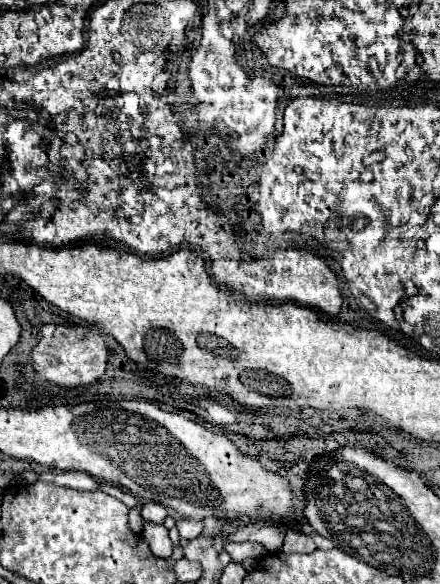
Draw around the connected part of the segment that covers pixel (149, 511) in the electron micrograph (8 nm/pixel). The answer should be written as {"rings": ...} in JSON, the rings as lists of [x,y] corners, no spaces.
{"rings":[[[145,503],[141,509],[141,517],[153,523],[163,523],[163,519],[167,517],[167,509],[161,507],[159,503]]]}

